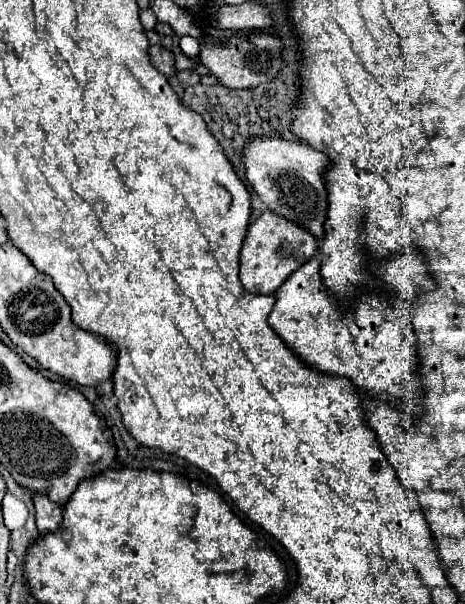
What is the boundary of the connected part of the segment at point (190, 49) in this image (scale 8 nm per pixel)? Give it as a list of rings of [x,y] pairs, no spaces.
[[[186,35],[180,37],[178,47],[180,47],[180,51],[182,51],[186,57],[196,57],[196,55],[200,53],[200,41],[194,39],[194,37],[186,37]]]

